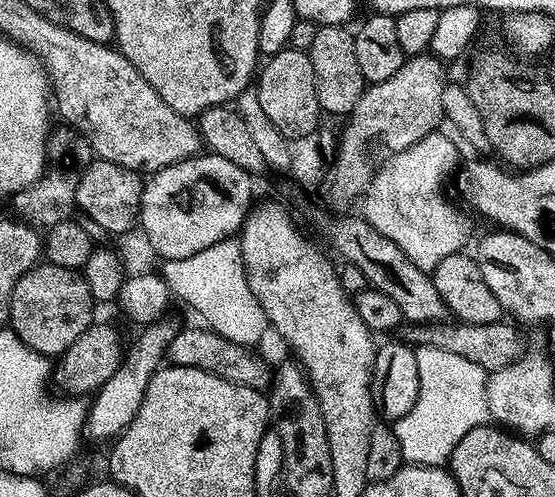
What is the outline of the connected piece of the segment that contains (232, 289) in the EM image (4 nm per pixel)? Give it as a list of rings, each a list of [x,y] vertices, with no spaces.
[[[225,239],[198,251],[189,257],[173,257],[163,262],[162,276],[169,290],[176,293],[201,317],[212,332],[245,347],[255,346],[255,341],[269,328],[268,316],[258,303],[254,291],[248,286],[244,257],[235,240]]]

